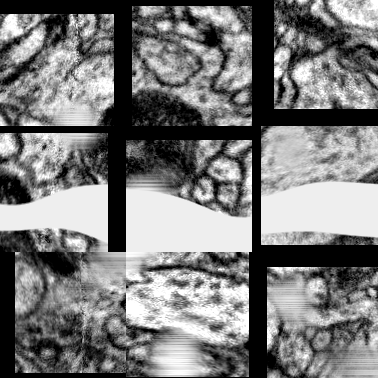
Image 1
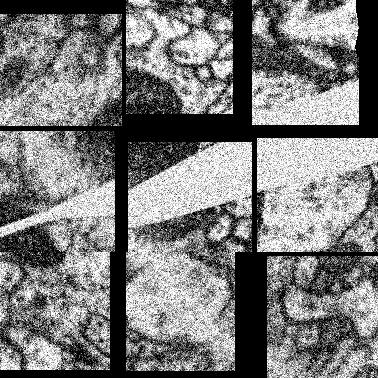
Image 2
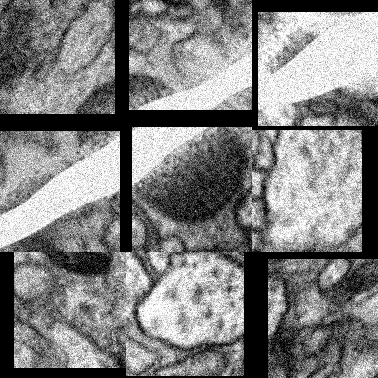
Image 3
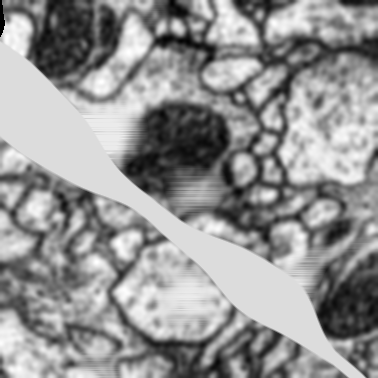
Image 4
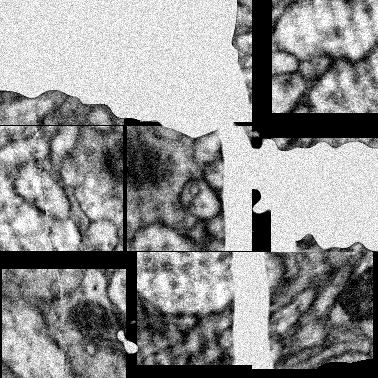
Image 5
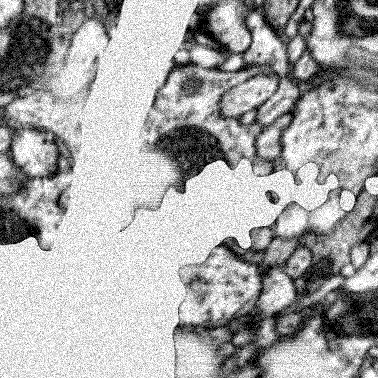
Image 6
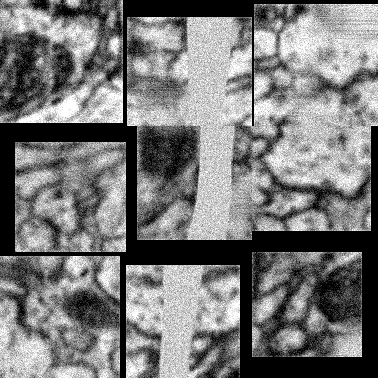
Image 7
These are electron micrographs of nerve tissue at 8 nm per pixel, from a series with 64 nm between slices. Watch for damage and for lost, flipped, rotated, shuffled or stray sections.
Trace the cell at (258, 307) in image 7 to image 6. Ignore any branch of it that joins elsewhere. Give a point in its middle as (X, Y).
(288, 324)

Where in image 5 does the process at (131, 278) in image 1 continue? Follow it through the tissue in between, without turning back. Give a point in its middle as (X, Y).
(103, 237)

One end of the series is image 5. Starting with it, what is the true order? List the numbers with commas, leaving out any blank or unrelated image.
5, 7, 4, 6, 3, 2, 1

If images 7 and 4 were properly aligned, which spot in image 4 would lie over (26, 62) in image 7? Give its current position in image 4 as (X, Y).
(73, 19)

